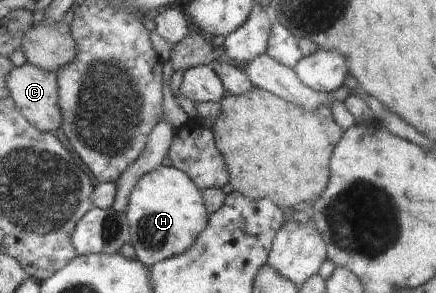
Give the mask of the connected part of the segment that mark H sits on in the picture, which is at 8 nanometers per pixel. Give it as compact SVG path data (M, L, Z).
M159 165L151 172L144 174L135 184L124 212L130 226L130 244L135 249L137 260L146 267L151 267L159 261L181 254L194 245L197 237L203 232L208 223L208 212L204 205L201 190L182 171L175 167Z

